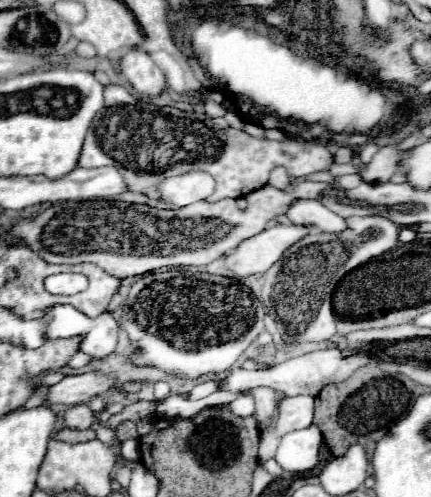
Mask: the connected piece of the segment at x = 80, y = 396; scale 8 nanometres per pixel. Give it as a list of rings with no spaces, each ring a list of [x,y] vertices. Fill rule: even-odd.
[[[88,371],[74,377],[64,377],[60,383],[50,387],[48,403],[64,403],[64,405],[88,403],[92,397],[102,395],[112,385],[114,379],[100,371]]]

